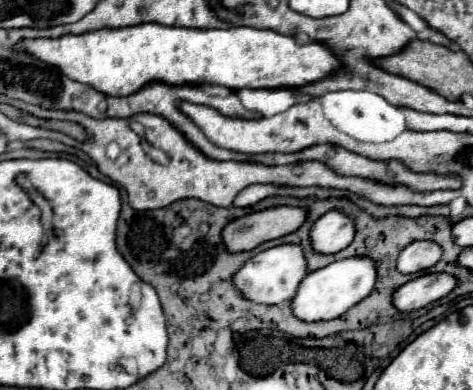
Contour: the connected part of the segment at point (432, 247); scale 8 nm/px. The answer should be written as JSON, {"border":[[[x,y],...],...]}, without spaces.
{"border":[[[416,240],[400,252],[396,260],[396,268],[402,274],[416,274],[432,268],[440,260],[440,256],[442,256],[442,250],[436,242]]]}

